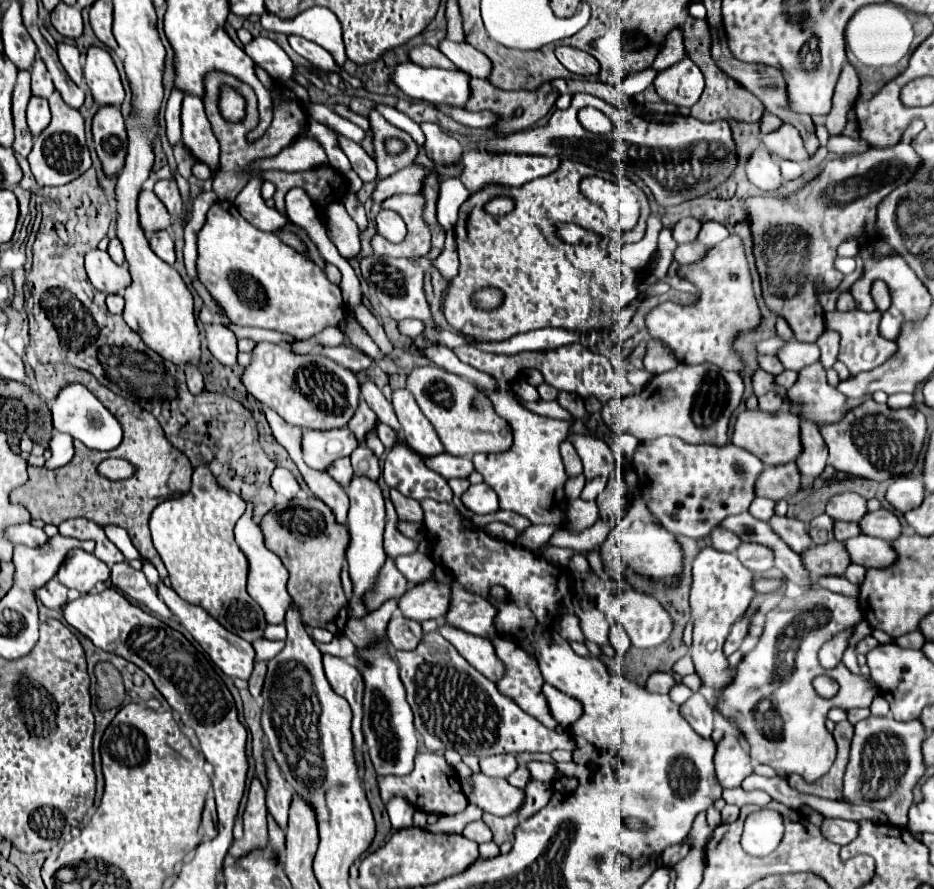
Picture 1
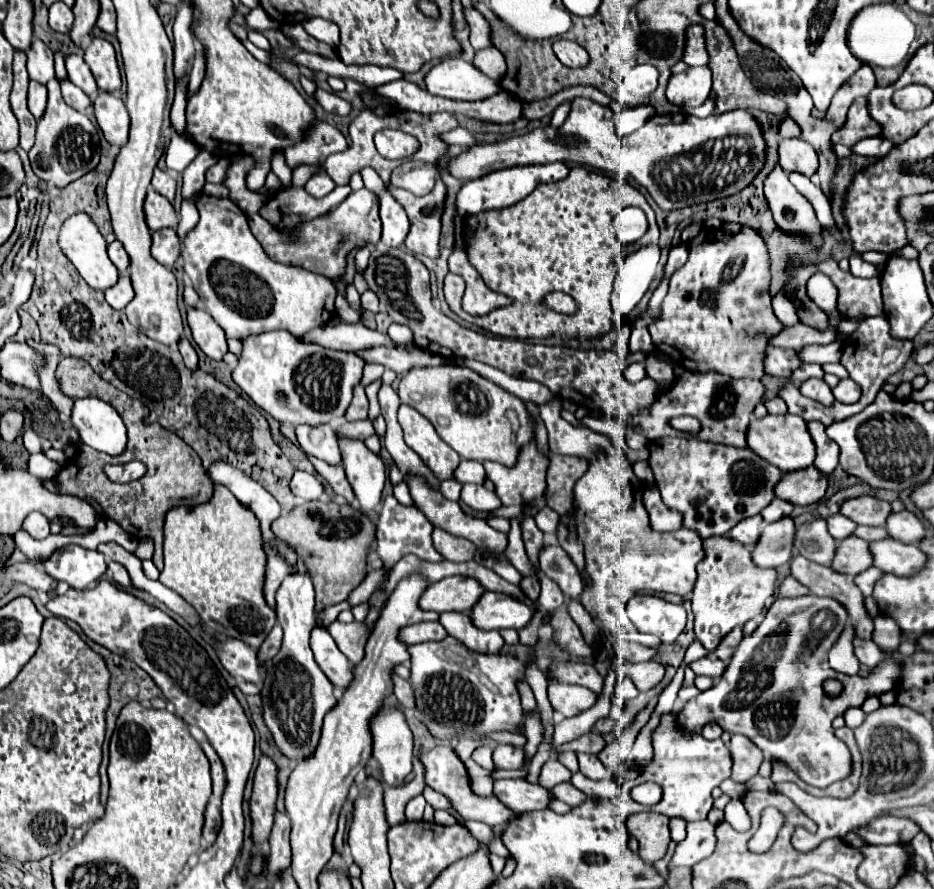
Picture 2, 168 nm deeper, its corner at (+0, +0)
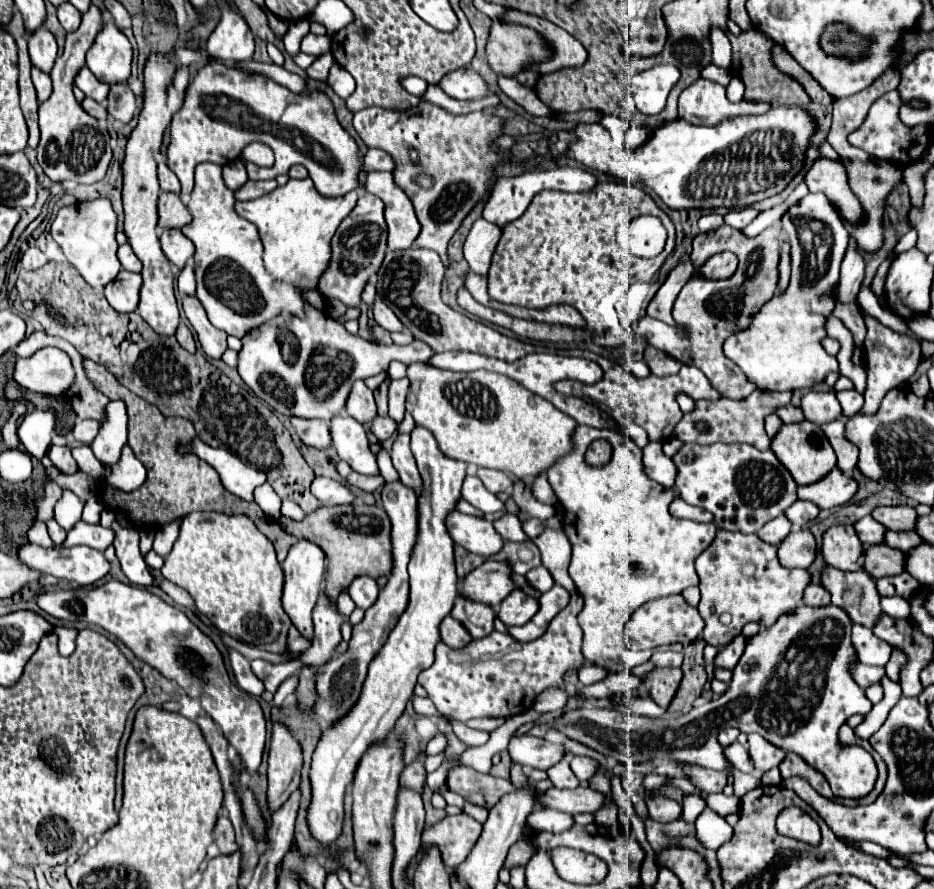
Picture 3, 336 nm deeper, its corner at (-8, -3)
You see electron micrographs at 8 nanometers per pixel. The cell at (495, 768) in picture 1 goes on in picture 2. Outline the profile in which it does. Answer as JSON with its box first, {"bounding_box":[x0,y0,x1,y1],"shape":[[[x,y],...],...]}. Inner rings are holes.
{"bounding_box":[494,744,524,768],"shape":[[[498,744],[494,750],[494,764],[498,768],[522,768],[524,766],[524,748],[510,746],[510,744]]]}

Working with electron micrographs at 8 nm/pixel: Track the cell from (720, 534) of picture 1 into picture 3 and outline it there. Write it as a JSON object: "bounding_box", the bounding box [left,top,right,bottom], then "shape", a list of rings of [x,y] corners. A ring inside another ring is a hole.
{"bounding_box":[756,515,792,545],"shape":[[[780,515],[780,517],[768,521],[768,523],[764,525],[764,529],[760,529],[756,535],[758,535],[762,541],[770,543],[770,545],[778,545],[790,531],[792,531],[790,521],[786,521],[786,517]]]}

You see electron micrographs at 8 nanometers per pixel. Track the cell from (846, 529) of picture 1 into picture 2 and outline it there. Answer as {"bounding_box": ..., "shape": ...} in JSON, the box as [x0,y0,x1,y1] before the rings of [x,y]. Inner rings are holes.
{"bounding_box":[854,526,888,542],"shape":[[[858,526],[854,536],[860,536],[866,542],[876,542],[876,540],[884,540],[888,538],[888,532],[884,528],[870,528],[870,526]]]}

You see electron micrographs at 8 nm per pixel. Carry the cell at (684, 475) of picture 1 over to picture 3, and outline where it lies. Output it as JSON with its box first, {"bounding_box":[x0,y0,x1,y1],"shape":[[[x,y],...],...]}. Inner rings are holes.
{"bounding_box":[672,443,796,533],"shape":[[[686,443],[680,447],[680,451],[672,457],[678,473],[676,473],[676,491],[680,497],[696,507],[702,507],[714,515],[714,523],[718,529],[726,531],[740,531],[740,533],[756,533],[764,523],[778,517],[792,505],[796,497],[796,481],[792,481],[792,475],[772,457],[772,451],[758,451],[752,445],[726,445],[726,443],[714,443],[714,445],[696,445]]]}

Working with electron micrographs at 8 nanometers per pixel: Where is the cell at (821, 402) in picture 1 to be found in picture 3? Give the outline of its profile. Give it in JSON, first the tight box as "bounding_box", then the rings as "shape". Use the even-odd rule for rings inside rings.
{"bounding_box":[802,391,842,423],"shape":[[[808,391],[802,397],[802,411],[812,423],[828,423],[842,413],[834,391]]]}

